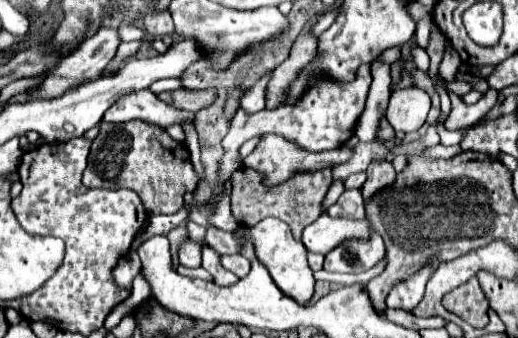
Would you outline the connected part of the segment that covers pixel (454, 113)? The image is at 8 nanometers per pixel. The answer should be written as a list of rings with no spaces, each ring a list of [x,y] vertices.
[[[446,88],[446,92],[448,92],[448,96],[450,96],[452,106],[448,120],[444,123],[445,128],[448,130],[458,130],[458,128],[462,128],[464,124],[478,122],[478,118],[480,118],[482,114],[488,114],[488,112],[490,112],[490,108],[496,104],[496,98],[498,98],[498,92],[490,88],[480,102],[476,102],[476,104],[466,104],[466,102],[462,102],[462,98],[460,98],[458,94],[450,92],[448,88]]]

